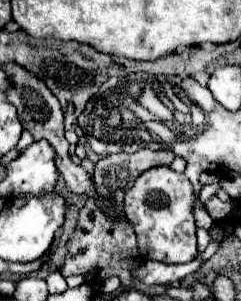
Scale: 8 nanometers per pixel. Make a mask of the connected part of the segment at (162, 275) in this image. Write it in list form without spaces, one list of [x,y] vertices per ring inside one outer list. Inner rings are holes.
[[[210,243],[206,247],[204,253],[200,253],[194,261],[186,263],[186,265],[166,265],[160,261],[146,261],[144,265],[138,267],[138,271],[134,271],[134,275],[144,281],[146,285],[168,285],[168,283],[176,283],[182,277],[196,273],[214,253],[218,251],[218,245]]]

